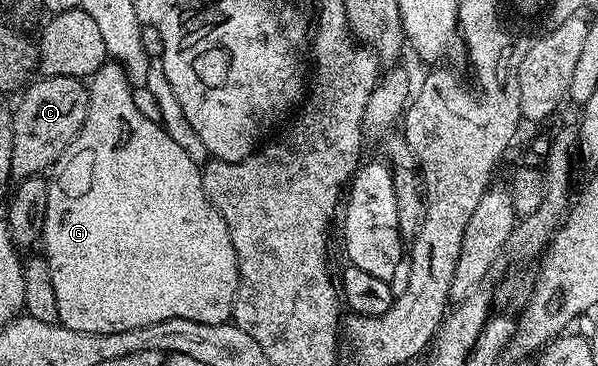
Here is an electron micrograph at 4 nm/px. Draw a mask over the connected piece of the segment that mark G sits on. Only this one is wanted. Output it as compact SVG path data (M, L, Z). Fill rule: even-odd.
M116 62L102 64L102 66L95 71L95 75L90 77L87 93L89 94L89 110L87 111L85 122L81 126L81 130L77 134L75 141L73 141L66 152L55 161L53 165L55 177L50 177L47 185L47 189L49 190L49 206L47 207L47 217L45 218L45 226L43 227L41 248L44 248L42 251L45 253L45 259L51 271L51 277L53 278L53 294L57 294L58 323L64 324L69 330L81 330L89 334L113 334L121 330L133 330L136 326L149 326L153 322L165 322L165 318L189 318L193 322L209 322L210 324L228 323L233 316L232 302L233 297L237 294L237 286L239 285L239 263L237 262L237 254L235 253L235 247L231 241L229 230L225 226L221 214L215 209L213 202L205 194L203 174L200 165L195 164L189 154L187 154L181 146L173 142L173 138L171 138L163 128L162 123L145 118L145 114L141 114L141 110L137 110L135 93L130 82L127 80L126 70L123 68L122 64Z

